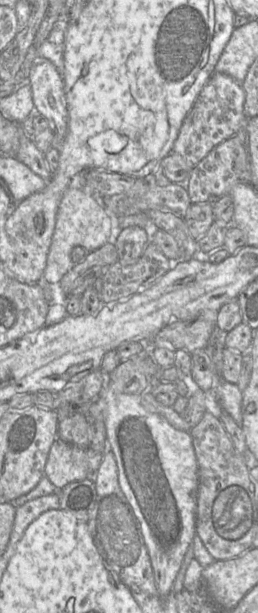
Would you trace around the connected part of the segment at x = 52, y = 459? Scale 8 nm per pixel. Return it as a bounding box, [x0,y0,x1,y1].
[44,438,94,489]

